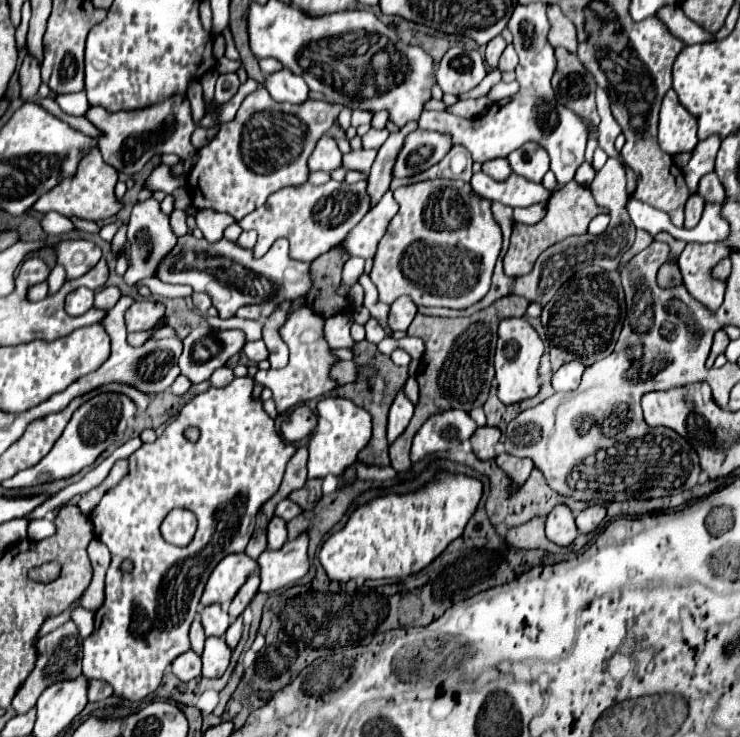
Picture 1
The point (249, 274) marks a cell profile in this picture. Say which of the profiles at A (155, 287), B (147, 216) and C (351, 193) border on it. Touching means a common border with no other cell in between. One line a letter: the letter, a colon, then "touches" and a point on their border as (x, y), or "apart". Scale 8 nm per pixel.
A: touches (175, 283)
B: touches (166, 256)
C: touches (288, 251)

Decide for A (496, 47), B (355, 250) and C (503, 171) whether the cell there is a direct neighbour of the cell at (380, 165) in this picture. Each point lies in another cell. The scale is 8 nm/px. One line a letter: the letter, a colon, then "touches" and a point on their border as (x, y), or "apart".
A: apart
B: touches (380, 199)
C: apart

